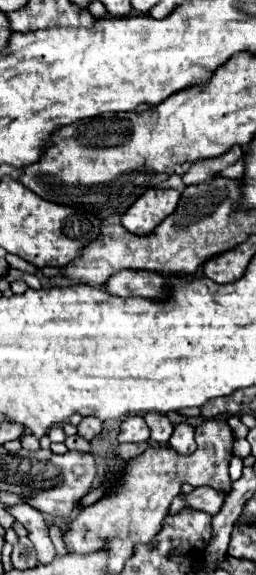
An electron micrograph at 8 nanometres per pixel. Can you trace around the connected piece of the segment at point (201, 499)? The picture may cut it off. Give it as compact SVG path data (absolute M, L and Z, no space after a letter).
M204 486L204 488L194 488L194 492L186 494L186 502L188 502L188 506L192 506L196 510L204 510L214 516L216 510L220 510L220 506L224 504L226 496L228 496L228 492L218 492L218 490Z

